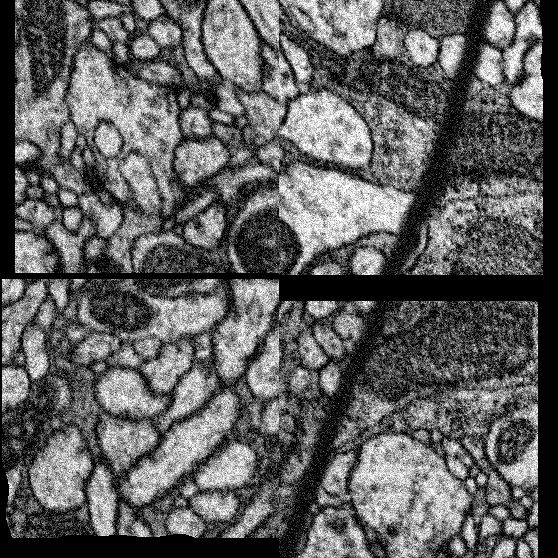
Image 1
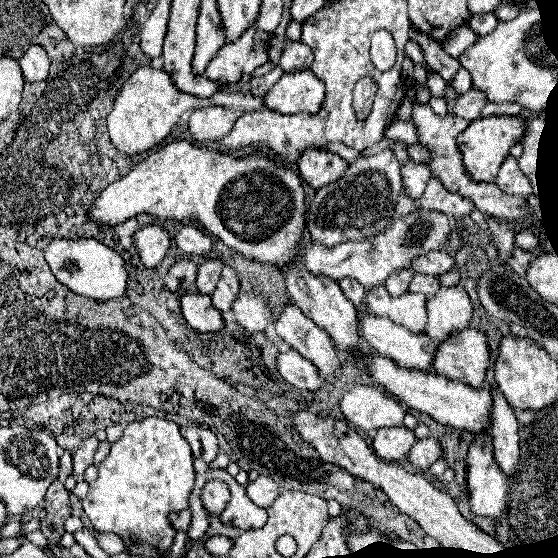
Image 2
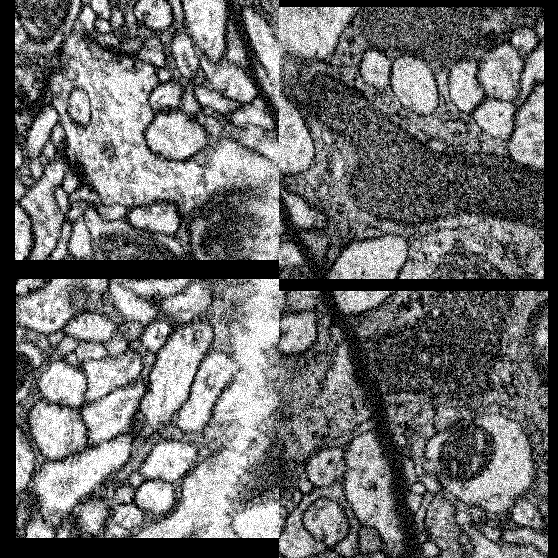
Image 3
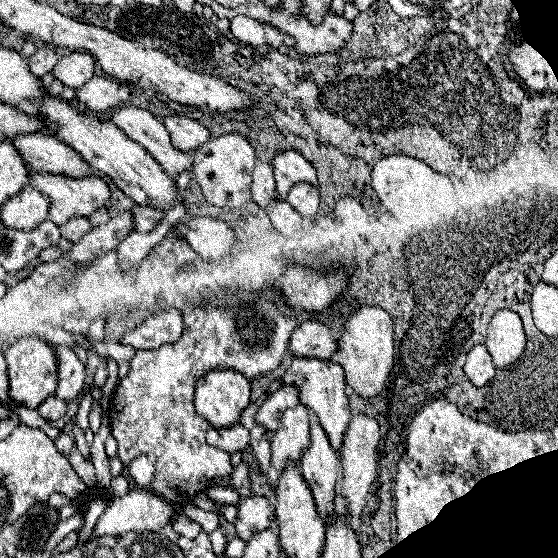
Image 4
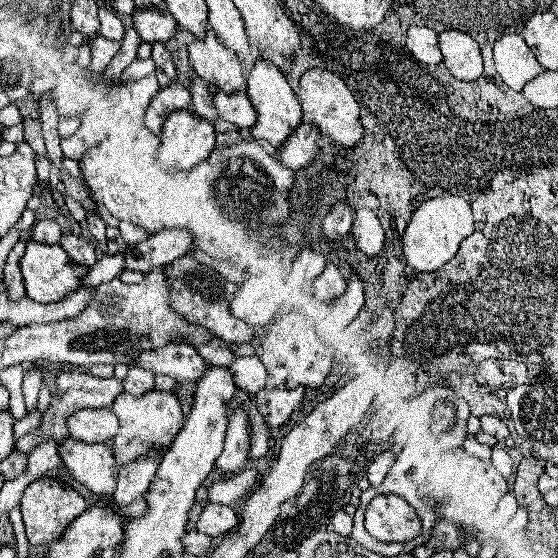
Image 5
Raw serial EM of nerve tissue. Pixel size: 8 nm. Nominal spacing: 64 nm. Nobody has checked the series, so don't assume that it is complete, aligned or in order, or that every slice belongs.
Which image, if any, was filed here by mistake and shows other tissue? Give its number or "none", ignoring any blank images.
none

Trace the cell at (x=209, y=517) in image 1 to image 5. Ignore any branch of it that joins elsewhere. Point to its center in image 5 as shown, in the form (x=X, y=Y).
(x=217, y=519)

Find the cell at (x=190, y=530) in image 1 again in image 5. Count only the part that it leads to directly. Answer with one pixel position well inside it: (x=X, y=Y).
(x=196, y=543)

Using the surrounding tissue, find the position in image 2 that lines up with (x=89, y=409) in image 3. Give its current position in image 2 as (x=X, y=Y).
(x=433, y=342)

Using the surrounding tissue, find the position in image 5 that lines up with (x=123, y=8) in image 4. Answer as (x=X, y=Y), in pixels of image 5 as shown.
(x=285, y=549)

